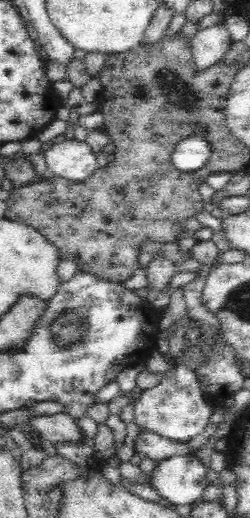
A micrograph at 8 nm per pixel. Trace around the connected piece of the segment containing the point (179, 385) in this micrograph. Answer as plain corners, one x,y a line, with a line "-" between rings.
179,361
171,370
165,371
163,380
155,386
145,390
134,402
134,421
140,429
151,431
161,437
177,442
190,441
194,436
200,435
207,424
209,416
216,408
212,408
203,392
196,375
195,364
197,361

